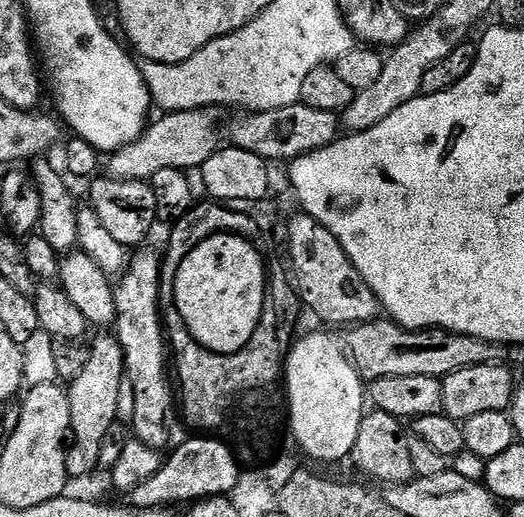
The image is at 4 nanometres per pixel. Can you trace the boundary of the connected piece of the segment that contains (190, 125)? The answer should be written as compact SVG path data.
M207 107L159 116L159 121L155 125L153 122L142 136L112 154L109 158L109 176L119 177L125 181L149 182L150 178L156 175L156 171L165 169L201 170L202 164L220 148L216 129L218 113L217 108Z

